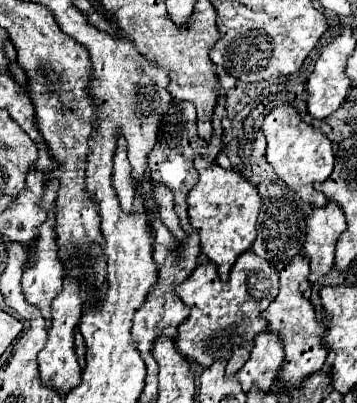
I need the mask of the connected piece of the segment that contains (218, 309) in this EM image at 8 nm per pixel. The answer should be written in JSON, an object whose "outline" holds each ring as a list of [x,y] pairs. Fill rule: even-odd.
{"outline":[[[246,251],[236,259],[228,281],[220,281],[216,265],[208,261],[198,265],[194,273],[176,287],[176,293],[182,303],[190,307],[188,319],[178,327],[178,337],[174,341],[176,349],[202,367],[210,367],[210,363],[218,359],[228,361],[234,347],[250,343],[268,327],[262,311],[278,295],[278,271],[266,259]]]}

